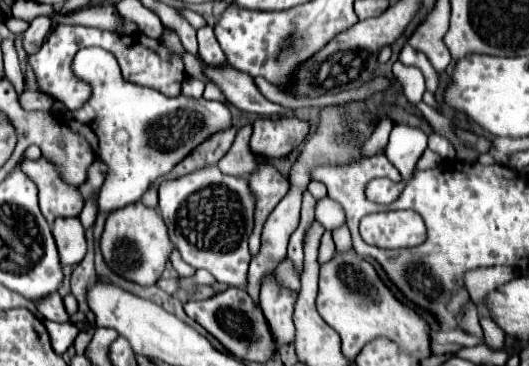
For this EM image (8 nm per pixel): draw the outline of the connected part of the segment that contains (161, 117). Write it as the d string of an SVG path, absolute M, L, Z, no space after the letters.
M81 49L73 61L73 73L91 83L93 95L83 109L65 113L67 119L63 115L63 121L79 133L81 127L89 125L91 131L83 135L95 149L95 155L109 165L109 177L99 193L101 211L115 211L137 203L151 181L167 175L211 133L231 127L231 113L221 101L207 101L203 97L197 101L185 95L167 97L151 87L125 81L115 57L105 49Z

